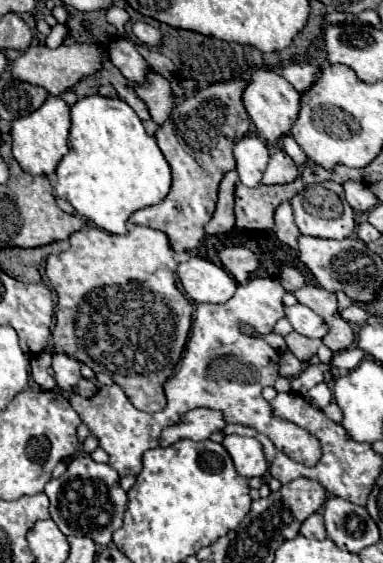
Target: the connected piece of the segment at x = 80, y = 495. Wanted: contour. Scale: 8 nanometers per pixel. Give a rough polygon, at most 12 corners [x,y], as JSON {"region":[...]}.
{"region":[[74,456],[44,494],[50,518],[100,546],[122,526],[118,472]]}

